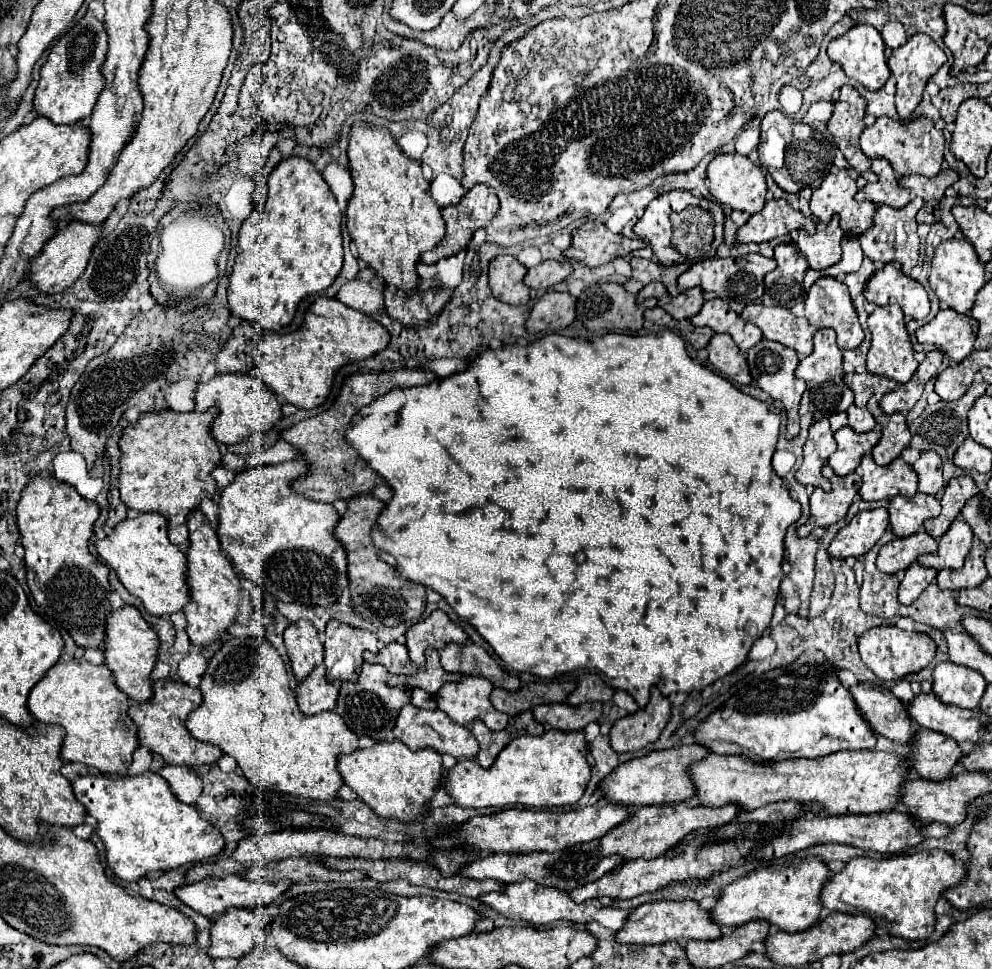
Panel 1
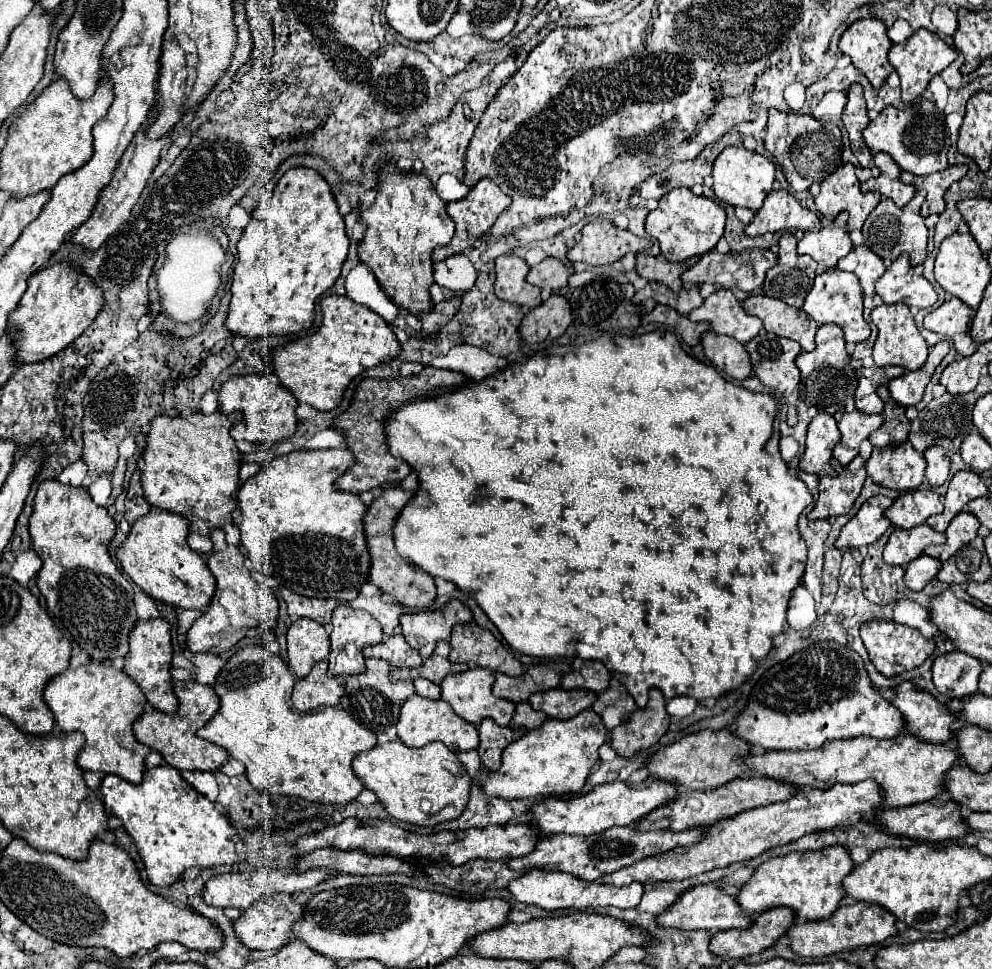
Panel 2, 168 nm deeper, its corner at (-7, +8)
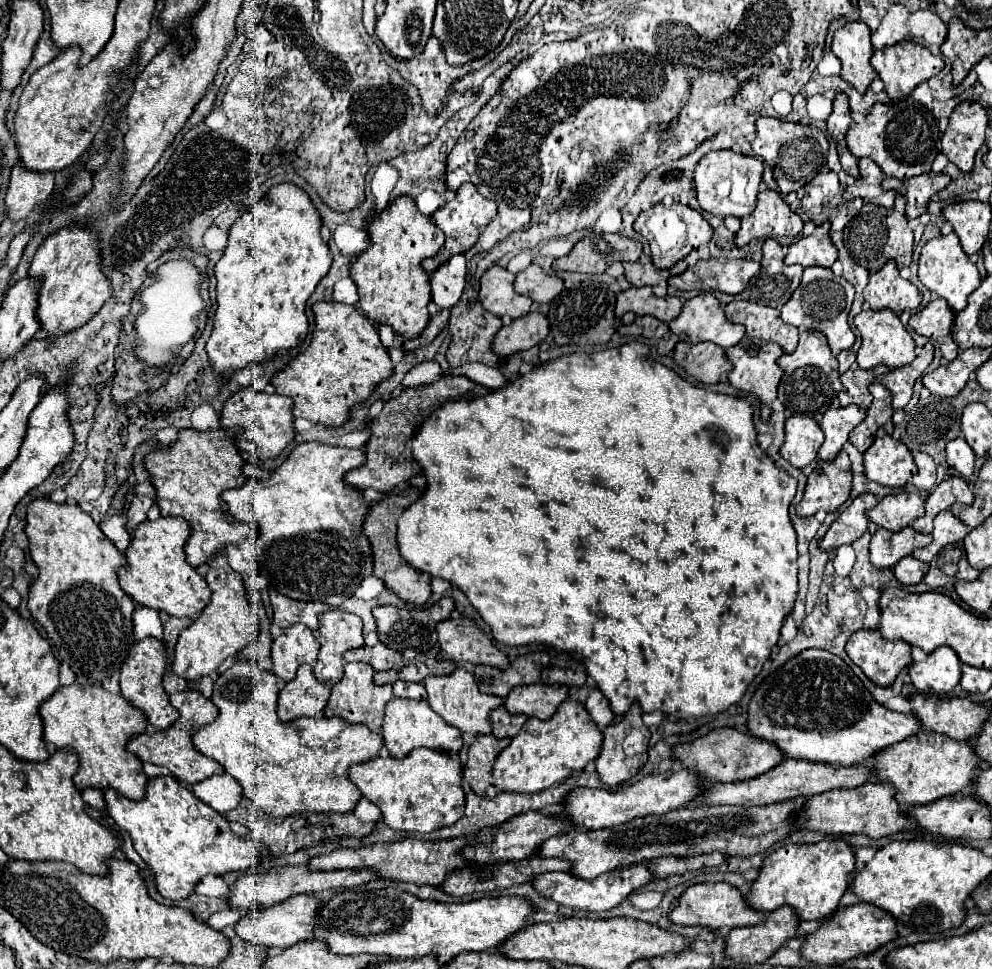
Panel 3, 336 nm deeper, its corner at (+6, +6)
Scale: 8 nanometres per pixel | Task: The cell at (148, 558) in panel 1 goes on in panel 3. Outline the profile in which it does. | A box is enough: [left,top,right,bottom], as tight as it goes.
[119,518,211,618]

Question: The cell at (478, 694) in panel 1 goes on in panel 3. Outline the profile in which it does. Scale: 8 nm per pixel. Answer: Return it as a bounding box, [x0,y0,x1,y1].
[425,668,503,734]

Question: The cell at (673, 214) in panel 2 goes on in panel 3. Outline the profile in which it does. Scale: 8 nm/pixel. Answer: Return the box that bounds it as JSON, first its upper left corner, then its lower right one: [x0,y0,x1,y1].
[635,202,713,270]

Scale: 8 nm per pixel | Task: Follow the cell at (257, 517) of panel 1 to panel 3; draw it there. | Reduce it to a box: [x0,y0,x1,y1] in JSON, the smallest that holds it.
[223,442,373,606]

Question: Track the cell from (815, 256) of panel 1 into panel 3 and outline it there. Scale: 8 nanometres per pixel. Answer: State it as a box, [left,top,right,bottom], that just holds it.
[785,222,837,268]

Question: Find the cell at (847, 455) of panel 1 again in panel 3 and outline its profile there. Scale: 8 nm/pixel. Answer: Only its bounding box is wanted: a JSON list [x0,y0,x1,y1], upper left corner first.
[819,404,865,460]

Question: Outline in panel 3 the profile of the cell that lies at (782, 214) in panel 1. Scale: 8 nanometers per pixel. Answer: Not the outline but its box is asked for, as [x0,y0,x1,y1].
[735,190,803,246]

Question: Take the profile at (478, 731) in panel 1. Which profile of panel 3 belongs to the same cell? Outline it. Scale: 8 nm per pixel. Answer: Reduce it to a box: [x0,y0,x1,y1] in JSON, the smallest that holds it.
[463,734,511,798]

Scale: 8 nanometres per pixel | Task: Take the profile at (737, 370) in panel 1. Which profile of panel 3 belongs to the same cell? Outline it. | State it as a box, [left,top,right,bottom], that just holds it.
[673,342,731,384]

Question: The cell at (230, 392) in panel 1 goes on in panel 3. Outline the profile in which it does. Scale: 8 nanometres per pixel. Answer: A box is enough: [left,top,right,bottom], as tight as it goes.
[221,388,295,461]

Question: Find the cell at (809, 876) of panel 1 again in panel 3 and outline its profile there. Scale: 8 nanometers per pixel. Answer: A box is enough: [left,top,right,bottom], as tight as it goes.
[747,838,855,920]

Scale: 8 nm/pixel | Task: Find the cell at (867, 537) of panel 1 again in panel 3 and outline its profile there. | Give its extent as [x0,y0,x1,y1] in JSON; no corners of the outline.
[819,494,877,550]

